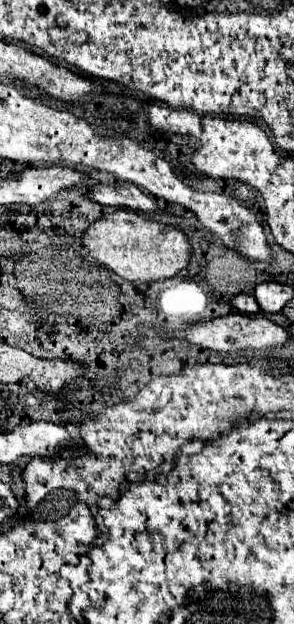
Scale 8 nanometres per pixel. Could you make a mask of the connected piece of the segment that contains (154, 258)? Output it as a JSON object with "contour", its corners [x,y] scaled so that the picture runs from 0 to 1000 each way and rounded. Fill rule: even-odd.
{"contour":[[[446,337],[357,343],[350,349],[323,353],[282,378],[282,394],[330,420],[344,420],[398,442],[439,452],[527,452],[582,446],[616,429],[629,429],[650,413],[650,394],[616,369],[561,356],[486,349],[480,343],[466,346]],[[398,343],[432,343],[432,346],[398,346]]]}

